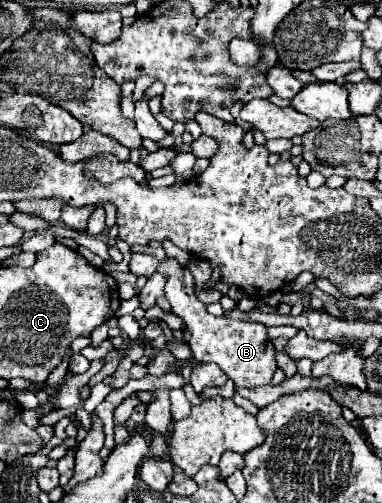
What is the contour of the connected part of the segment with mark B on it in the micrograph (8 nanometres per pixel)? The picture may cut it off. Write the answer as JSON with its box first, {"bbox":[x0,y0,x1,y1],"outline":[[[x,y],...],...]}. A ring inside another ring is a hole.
{"bbox":[160,258,278,388],"outline":[[[168,258],[160,264],[160,268],[166,276],[166,288],[164,296],[170,302],[172,314],[184,320],[186,328],[190,330],[190,348],[196,362],[214,362],[222,368],[222,372],[236,384],[246,388],[256,388],[270,384],[278,364],[276,364],[276,348],[272,340],[268,338],[266,327],[256,322],[238,322],[228,320],[226,316],[212,316],[206,312],[204,304],[194,296],[194,278],[188,268],[182,268],[176,260]]]}

